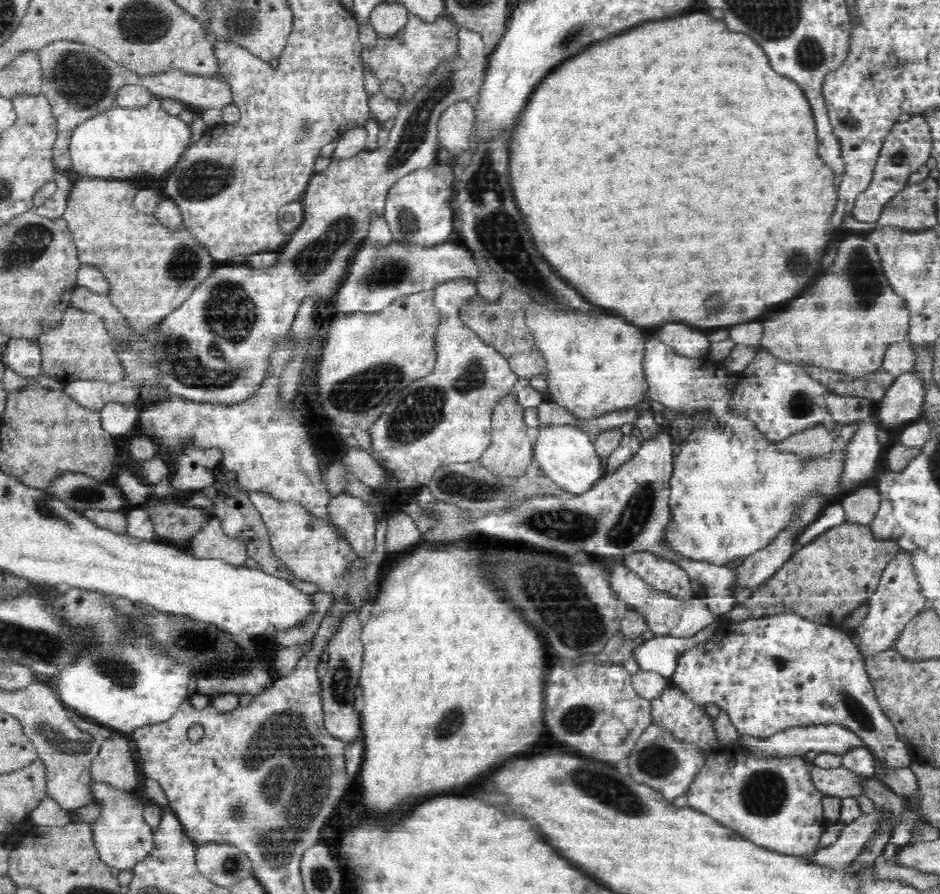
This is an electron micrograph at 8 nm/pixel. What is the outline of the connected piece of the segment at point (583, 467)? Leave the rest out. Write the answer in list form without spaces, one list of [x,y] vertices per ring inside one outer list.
[[[540,424],[533,431],[533,456],[537,466],[560,489],[572,494],[583,494],[604,476],[604,464],[596,454],[593,438],[572,425],[552,426]]]

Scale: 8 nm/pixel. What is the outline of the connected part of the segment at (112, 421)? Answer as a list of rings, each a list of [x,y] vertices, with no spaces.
[[[110,402],[99,412],[101,414],[101,427],[115,435],[134,433],[134,424],[139,420],[140,410],[130,404]]]

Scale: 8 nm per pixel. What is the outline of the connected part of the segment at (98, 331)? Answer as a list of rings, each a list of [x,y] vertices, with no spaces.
[[[68,307],[60,323],[38,338],[41,350],[42,374],[67,384],[79,380],[97,380],[115,384],[127,377],[122,362],[119,361],[115,342],[109,338],[102,317],[90,311],[79,312],[76,307]]]

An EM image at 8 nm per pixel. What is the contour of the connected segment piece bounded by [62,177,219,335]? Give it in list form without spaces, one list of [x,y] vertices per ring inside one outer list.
[[[79,177],[71,186],[67,207],[63,219],[67,222],[73,241],[78,249],[78,260],[82,265],[95,266],[110,285],[110,300],[126,317],[128,325],[138,333],[145,335],[157,329],[166,315],[176,310],[194,292],[199,285],[218,266],[218,262],[209,252],[192,238],[184,226],[177,230],[166,228],[155,216],[142,214],[132,205],[132,200],[139,190],[130,180],[95,179]]]

